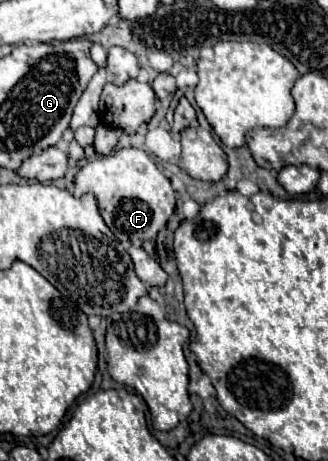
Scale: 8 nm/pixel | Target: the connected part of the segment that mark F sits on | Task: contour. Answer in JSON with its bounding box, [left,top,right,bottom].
[73,147,175,245]

